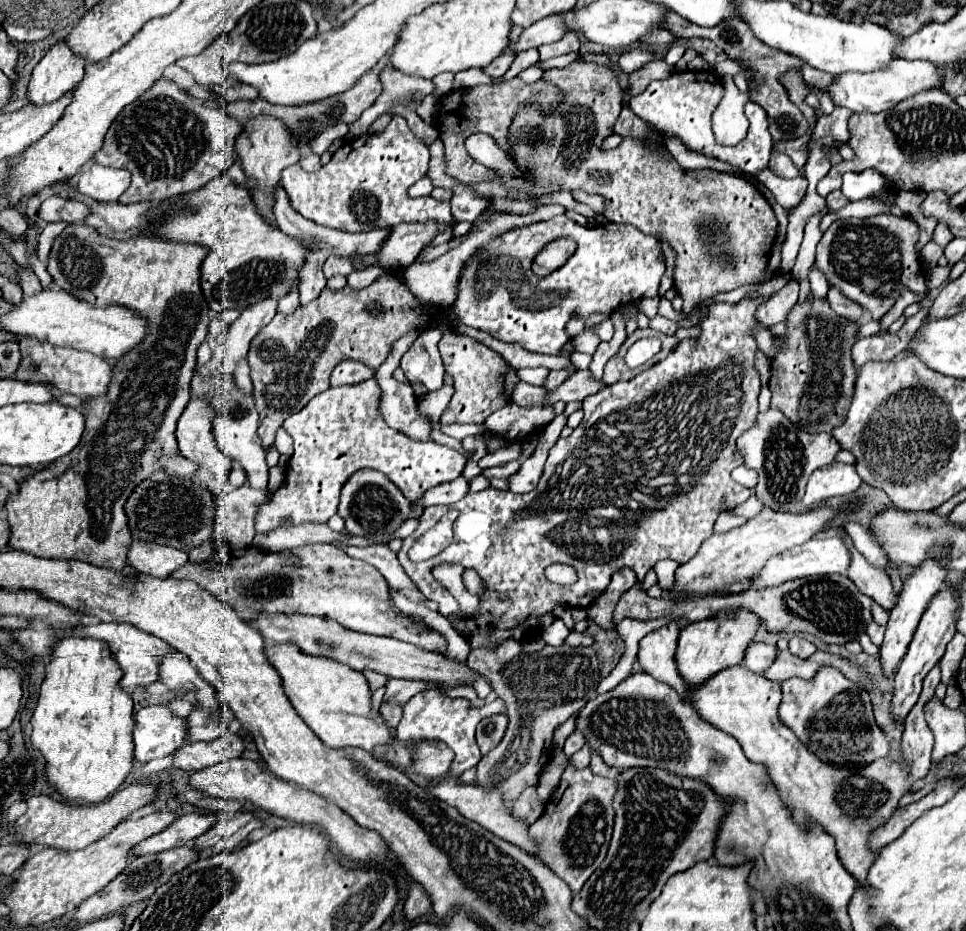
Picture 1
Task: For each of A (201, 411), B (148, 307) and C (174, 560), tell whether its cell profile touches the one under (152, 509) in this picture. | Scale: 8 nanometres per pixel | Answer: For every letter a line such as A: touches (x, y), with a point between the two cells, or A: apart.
A: touches (203, 486)
B: touches (139, 484)
C: touches (160, 543)

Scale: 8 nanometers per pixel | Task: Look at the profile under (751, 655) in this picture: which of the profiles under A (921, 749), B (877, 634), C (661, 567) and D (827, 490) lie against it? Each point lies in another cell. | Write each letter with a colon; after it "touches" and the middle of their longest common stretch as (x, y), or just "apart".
A: touches (750, 670)
B: apart
C: apart
D: apart

